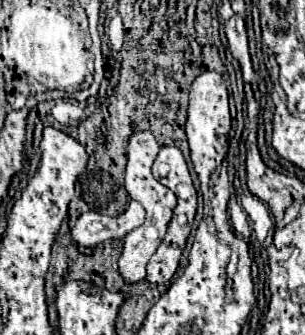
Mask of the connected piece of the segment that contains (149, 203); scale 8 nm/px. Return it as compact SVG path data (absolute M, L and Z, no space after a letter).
M137 131L131 135L127 145L127 171L125 171L125 189L131 195L131 199L139 201L143 209L147 211L147 219L141 227L131 231L123 239L122 255L118 261L119 272L127 283L137 283L146 278L146 267L149 259L157 249L157 245L163 241L171 213L177 205L175 193L167 187L163 187L153 175L151 175L151 163L155 161L155 155L159 153L159 143L155 141L151 131Z

